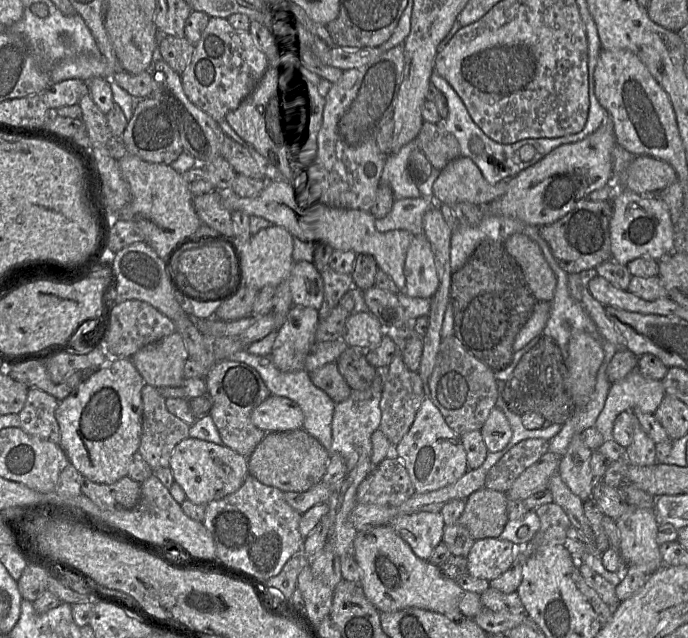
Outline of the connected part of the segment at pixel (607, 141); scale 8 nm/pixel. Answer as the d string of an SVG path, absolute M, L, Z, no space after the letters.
M609 116L600 127L585 138L562 144L537 161L535 164L521 170L510 180L506 191L488 204L480 205L485 213L505 215L521 220L527 224L542 226L550 224L571 211L578 201L587 198L594 190L600 189L612 182L612 151L617 144L614 124Z

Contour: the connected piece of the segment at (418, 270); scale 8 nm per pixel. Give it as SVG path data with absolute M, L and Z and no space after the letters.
M423 232L412 239L404 263L405 288L409 297L431 299L437 291L439 277L431 245Z

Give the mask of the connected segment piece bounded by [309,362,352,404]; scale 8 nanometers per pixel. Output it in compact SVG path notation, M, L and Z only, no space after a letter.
M336 362L328 363L310 372L309 377L311 382L336 404L346 400L351 394L352 389L340 374Z

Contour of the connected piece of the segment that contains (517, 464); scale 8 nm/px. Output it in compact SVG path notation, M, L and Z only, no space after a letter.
M542 438L522 440L510 448L488 471L485 488L506 493L519 475L549 451L549 441Z

